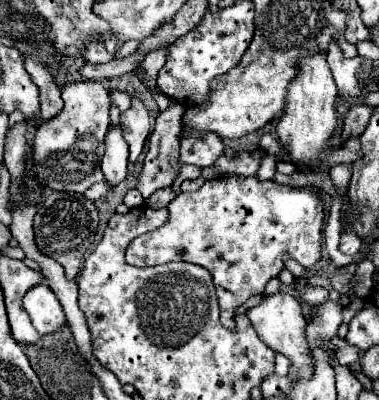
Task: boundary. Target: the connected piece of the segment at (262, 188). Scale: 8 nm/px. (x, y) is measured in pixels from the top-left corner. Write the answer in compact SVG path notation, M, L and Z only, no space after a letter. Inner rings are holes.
M256 176L244 178L242 182L212 178L206 180L204 186L196 192L180 194L168 204L170 218L162 228L156 228L148 234L138 236L126 250L126 262L138 268L158 266L174 260L184 260L192 264L204 266L218 288L216 296L220 302L222 324L230 328L234 324L234 310L242 306L250 296L262 294L264 286L270 278L278 276L284 268L284 258L290 256L302 266L314 266L320 260L320 240L322 240L322 220L324 206L320 202L316 188L290 188L290 186L274 186L272 180L258 182Z

